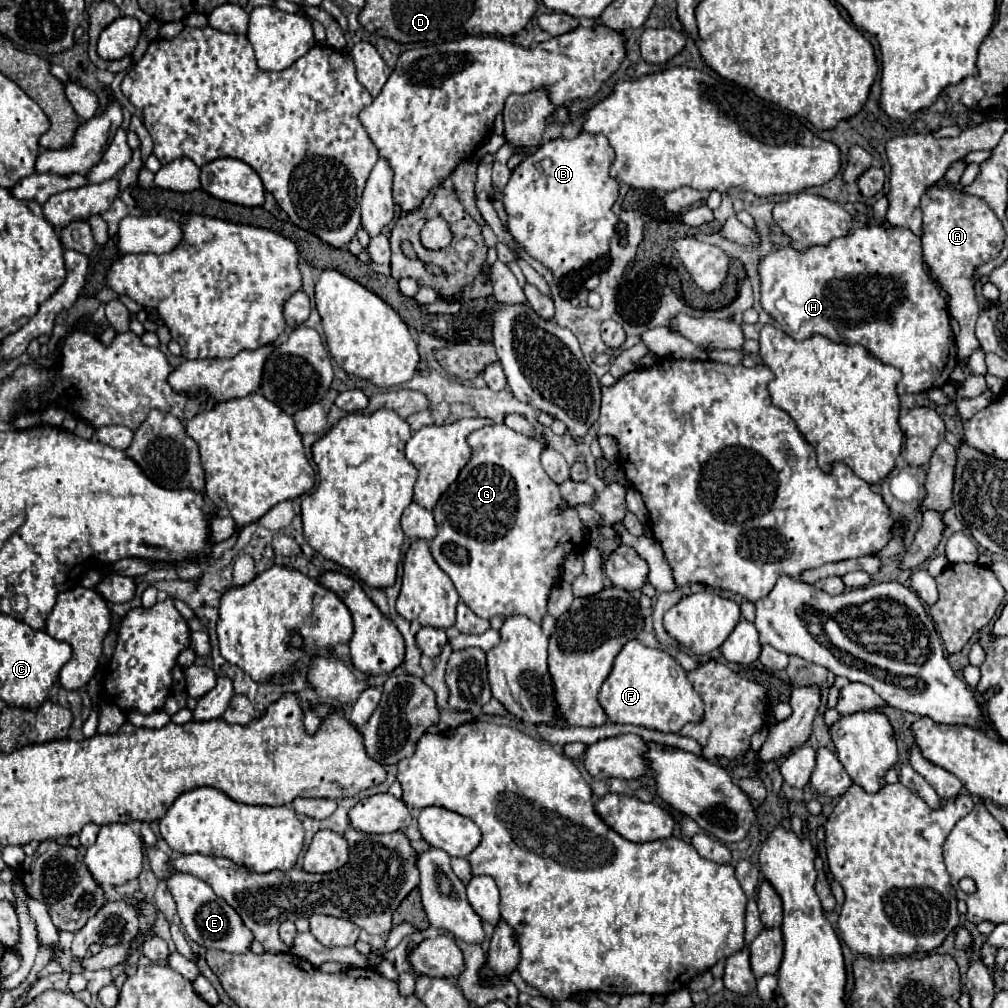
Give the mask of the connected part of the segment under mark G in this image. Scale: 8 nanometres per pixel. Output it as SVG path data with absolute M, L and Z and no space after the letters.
M488 425L468 435L472 457L460 471L458 479L440 495L434 507L434 519L438 535L430 541L430 551L438 567L452 579L460 601L466 603L478 617L490 619L494 615L524 613L528 619L540 623L546 615L548 595L552 585L560 577L560 565L568 553L582 551L586 547L582 535L582 523L574 507L562 507L558 485L550 481L540 465L542 445L512 433L506 425Z

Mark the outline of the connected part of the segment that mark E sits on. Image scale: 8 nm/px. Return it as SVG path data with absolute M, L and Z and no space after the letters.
M172 873L162 881L166 881L166 887L176 901L178 917L194 943L204 945L206 949L222 949L228 953L246 953L250 949L254 939L252 931L240 921L240 915L212 891L208 883L188 873Z

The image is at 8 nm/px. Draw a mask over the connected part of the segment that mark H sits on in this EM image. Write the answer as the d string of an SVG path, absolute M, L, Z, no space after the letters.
M874 223L864 225L846 237L832 239L828 245L814 245L802 251L792 245L784 245L760 261L758 273L762 309L769 315L774 313L774 309L781 313L783 319L774 321L778 321L784 333L792 339L804 341L812 335L822 335L834 343L862 345L884 365L892 365L902 371L902 381L896 385L898 395L924 393L948 383L958 359L954 333L946 301L922 267L920 239L910 229L884 229Z

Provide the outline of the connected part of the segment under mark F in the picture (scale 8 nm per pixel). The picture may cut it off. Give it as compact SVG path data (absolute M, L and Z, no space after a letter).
M638 639L628 641L618 653L612 673L604 681L598 703L612 723L632 723L664 733L678 733L686 723L700 721L704 705L672 655L662 649L642 645Z

